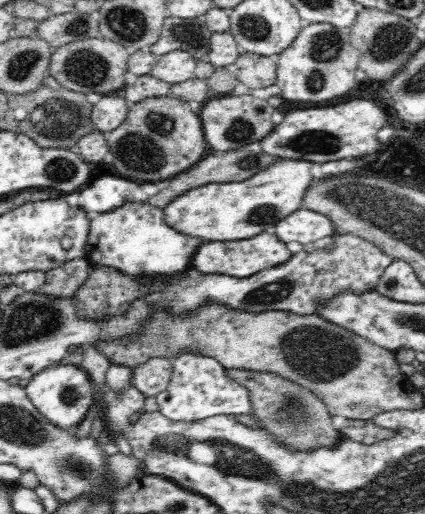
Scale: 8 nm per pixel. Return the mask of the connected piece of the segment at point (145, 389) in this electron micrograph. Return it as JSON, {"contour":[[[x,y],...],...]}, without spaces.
{"contour":[[[157,357],[134,366],[131,383],[147,397],[154,396],[168,387],[172,377],[172,363],[170,358]]]}

